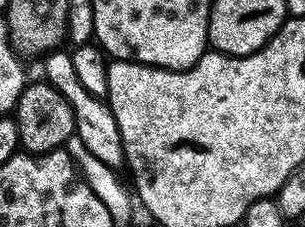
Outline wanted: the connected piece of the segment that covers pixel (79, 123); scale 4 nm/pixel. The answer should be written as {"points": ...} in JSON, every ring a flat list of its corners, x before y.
{"points":[[63,48,52,50,42,59,41,65,43,65,42,77,53,88,57,88,57,92,61,92,61,96,65,96,65,100,73,108,75,134,81,140,81,144,85,144,85,148,89,148,89,152,93,152,93,156,97,156,97,160,101,160,101,164,105,164,110,170,122,171,125,159,117,120,113,120,113,112,108,108,106,101,100,95,91,94,89,88,85,88,85,84,77,80,77,72,73,68,70,53]]}

